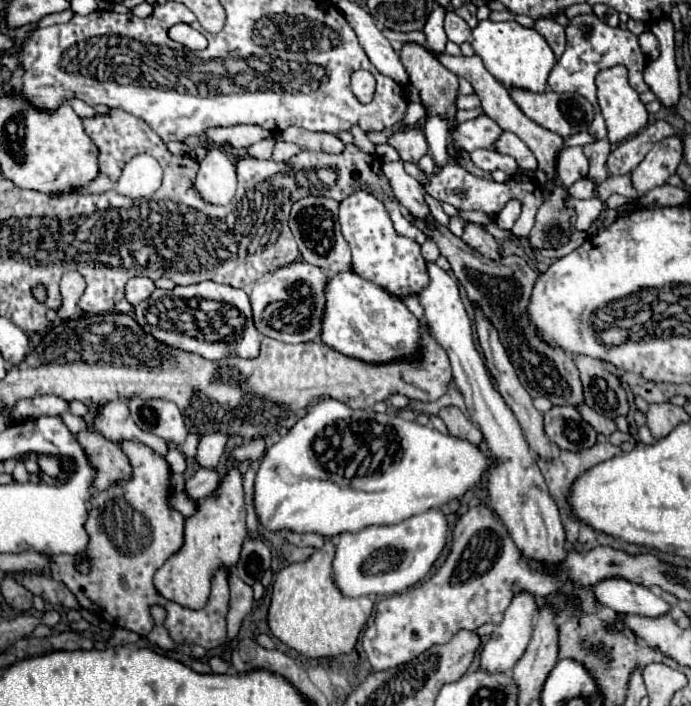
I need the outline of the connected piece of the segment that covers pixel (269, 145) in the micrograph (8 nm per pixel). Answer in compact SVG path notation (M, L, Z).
M272 138L260 140L258 144L250 146L248 152L250 152L254 158L264 158L264 160L268 160L268 158L272 158L272 152L274 152L274 140L272 140Z

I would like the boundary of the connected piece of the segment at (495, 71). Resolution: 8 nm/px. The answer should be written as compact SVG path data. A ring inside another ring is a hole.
M482 20L472 32L474 54L480 56L486 70L506 88L520 88L530 92L544 92L548 76L556 64L556 56L546 40L534 30L518 22L490 22Z

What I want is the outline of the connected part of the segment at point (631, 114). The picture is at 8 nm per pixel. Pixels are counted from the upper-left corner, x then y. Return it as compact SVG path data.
M614 66L614 68L602 70L596 76L596 86L598 86L600 110L602 110L602 116L604 116L606 126L608 126L608 140L612 144L620 144L622 140L638 134L646 126L648 112L646 112L646 108L644 108L638 92L630 88L630 84L628 84L628 72L626 72L624 66Z

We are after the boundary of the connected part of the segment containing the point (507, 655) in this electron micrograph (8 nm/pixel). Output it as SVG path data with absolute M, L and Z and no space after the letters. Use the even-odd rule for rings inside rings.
M518 592L514 596L514 600L510 602L510 606L504 612L502 622L494 628L492 638L482 648L482 654L480 654L482 670L486 670L486 672L508 672L508 670L512 670L512 666L518 662L518 658L526 650L526 644L530 642L532 616L536 614L536 610L538 610L536 596L530 596L530 592Z

